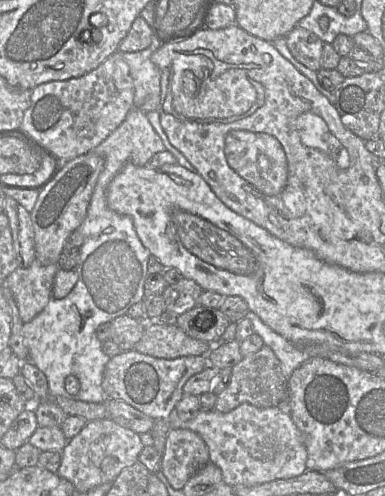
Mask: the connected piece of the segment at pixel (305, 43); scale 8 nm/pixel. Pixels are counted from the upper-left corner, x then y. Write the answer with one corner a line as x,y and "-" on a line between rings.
294,27
285,36
292,56
312,71
321,69
322,42
314,33
301,27

